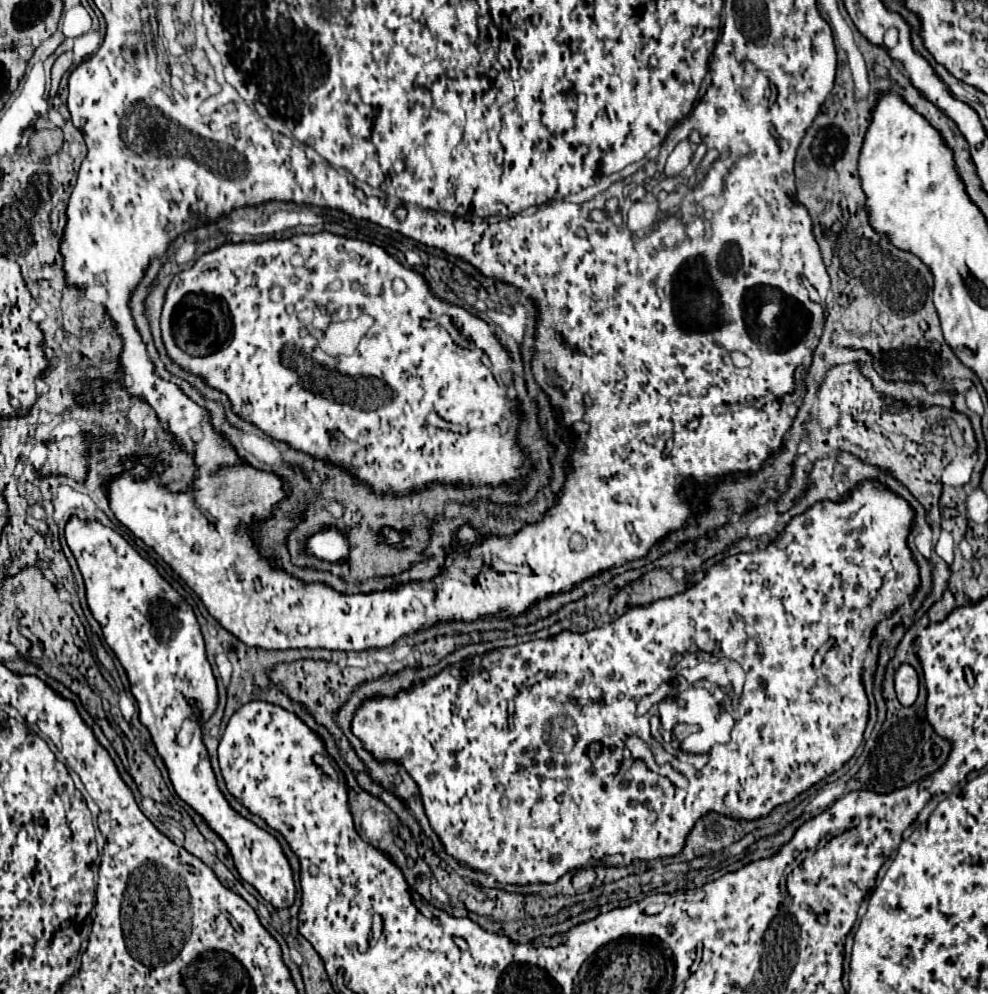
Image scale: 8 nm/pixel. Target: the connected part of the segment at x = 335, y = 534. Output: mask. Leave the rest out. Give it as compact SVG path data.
M323 526L319 532L311 534L303 542L303 552L327 562L345 562L349 556L347 534L335 526Z

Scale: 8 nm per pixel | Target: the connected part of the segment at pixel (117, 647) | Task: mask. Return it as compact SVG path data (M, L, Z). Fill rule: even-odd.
M71 516L65 526L65 538L85 580L89 610L99 622L107 646L115 652L127 672L131 694L137 700L139 720L149 730L177 796L227 844L235 868L245 882L277 910L291 908L295 902L295 882L281 844L267 830L243 818L229 806L217 786L203 744L203 724L215 714L219 694L193 608L181 606L185 598L157 572L157 568L123 536L103 526L99 520ZM185 720L191 720L195 730L191 740L181 744L179 734Z

